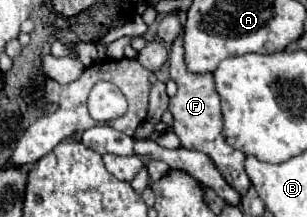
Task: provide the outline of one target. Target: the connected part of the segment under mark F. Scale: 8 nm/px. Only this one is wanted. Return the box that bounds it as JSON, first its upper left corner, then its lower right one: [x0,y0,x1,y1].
[169,31,251,195]

